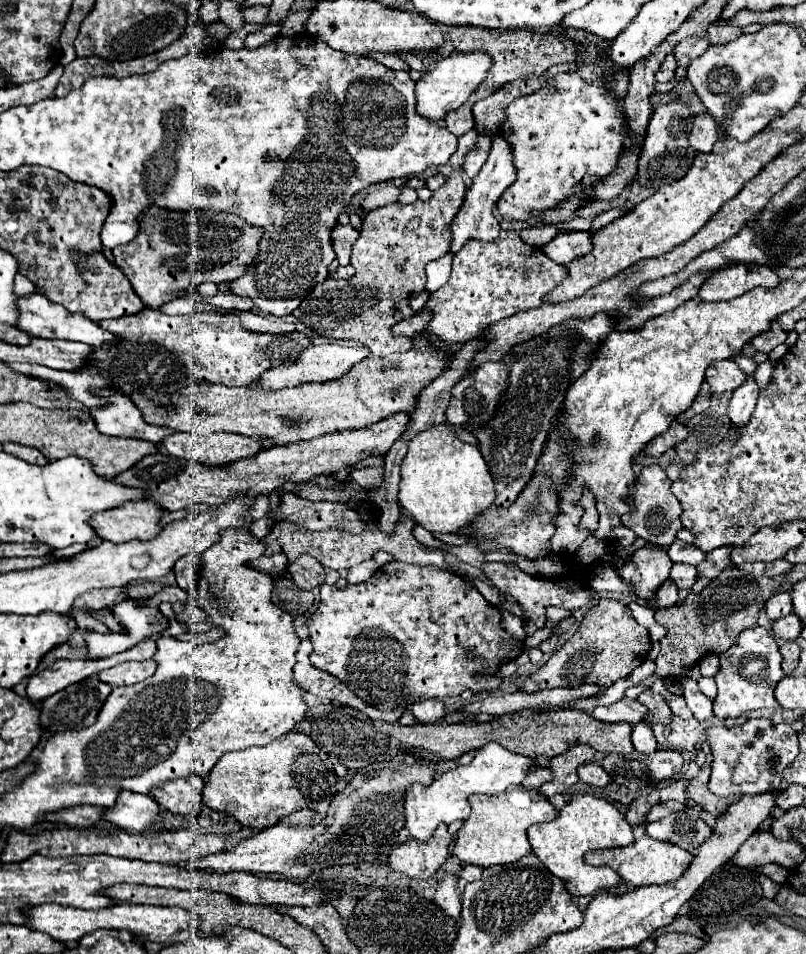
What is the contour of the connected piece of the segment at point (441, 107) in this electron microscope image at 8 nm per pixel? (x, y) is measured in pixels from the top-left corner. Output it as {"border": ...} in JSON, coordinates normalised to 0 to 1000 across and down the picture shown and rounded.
{"border":[[[566,55],[551,63],[546,63],[538,73],[529,75],[516,86],[516,117],[533,128],[548,126],[558,115],[571,113],[583,103],[583,99],[603,82],[605,71],[608,71],[608,59],[603,59],[598,55],[586,55],[586,57]]]}

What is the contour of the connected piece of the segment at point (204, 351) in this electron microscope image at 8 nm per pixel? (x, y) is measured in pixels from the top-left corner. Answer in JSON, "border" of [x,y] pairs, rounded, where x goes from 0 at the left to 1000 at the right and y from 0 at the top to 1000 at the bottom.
{"border":[[[176,325],[164,331],[144,335],[127,335],[124,342],[144,352],[141,358],[119,363],[102,386],[97,388],[65,388],[50,382],[7,379],[22,392],[32,392],[55,400],[74,405],[82,415],[97,419],[107,428],[132,428],[136,421],[119,415],[117,409],[136,407],[156,415],[169,411],[176,415],[216,415],[231,405],[303,400],[320,403],[323,394],[355,379],[355,369],[375,369],[385,354],[372,348],[360,350],[323,350],[300,344],[290,329],[243,327],[233,331],[208,331],[199,325]]]}

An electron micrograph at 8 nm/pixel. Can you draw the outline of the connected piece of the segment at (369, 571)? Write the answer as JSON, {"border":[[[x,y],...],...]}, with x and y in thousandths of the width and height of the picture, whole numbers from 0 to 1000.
{"border":[[[464,586],[449,589],[445,593],[434,596],[429,608],[433,612],[453,610],[469,595],[470,593]]]}

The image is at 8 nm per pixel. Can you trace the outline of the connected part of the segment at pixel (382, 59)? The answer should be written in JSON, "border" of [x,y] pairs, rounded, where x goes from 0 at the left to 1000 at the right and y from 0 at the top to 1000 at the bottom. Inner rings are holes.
{"border":[[[459,55],[452,58],[452,60],[462,61],[469,66],[476,67],[476,69],[486,73],[499,73],[504,75],[509,74],[509,70],[493,58],[471,55]]]}

